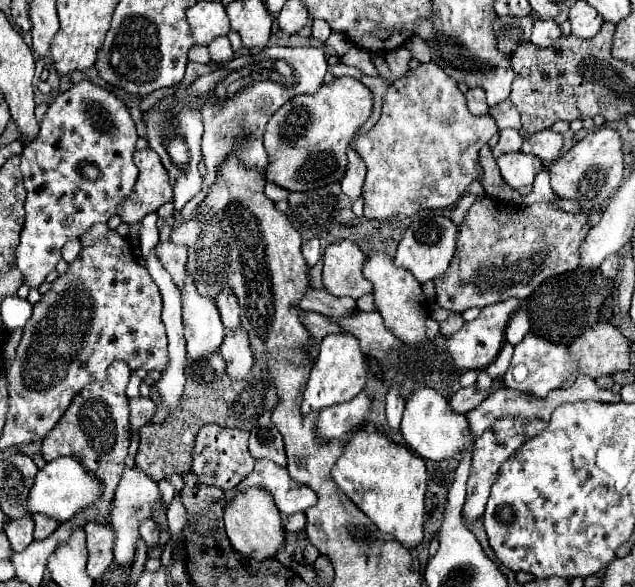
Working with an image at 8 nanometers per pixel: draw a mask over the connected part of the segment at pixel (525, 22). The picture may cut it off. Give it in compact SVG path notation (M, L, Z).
M496 17L494 29L498 37L498 49L506 55L512 55L522 41L530 41L532 17Z

